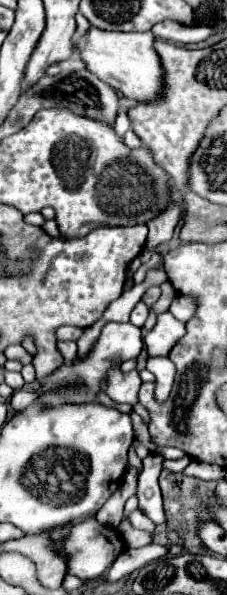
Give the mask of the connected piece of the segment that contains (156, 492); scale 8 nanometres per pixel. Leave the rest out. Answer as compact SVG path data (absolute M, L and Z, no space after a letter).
M158 453L148 455L146 459L142 459L142 473L138 479L138 509L144 511L156 525L166 523L164 517L164 509L162 509L162 495L160 495L160 487L158 487L158 475L162 471L162 461L164 457L160 457Z

